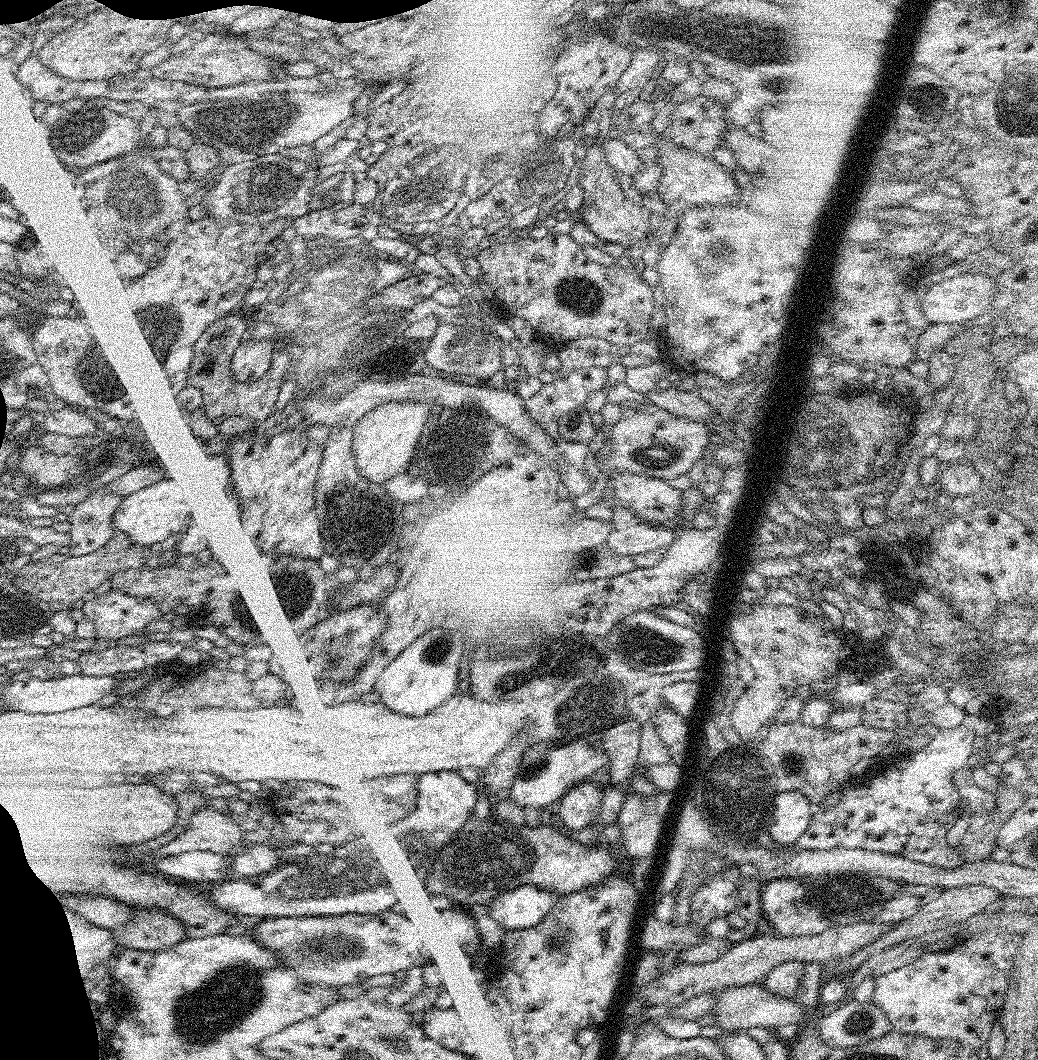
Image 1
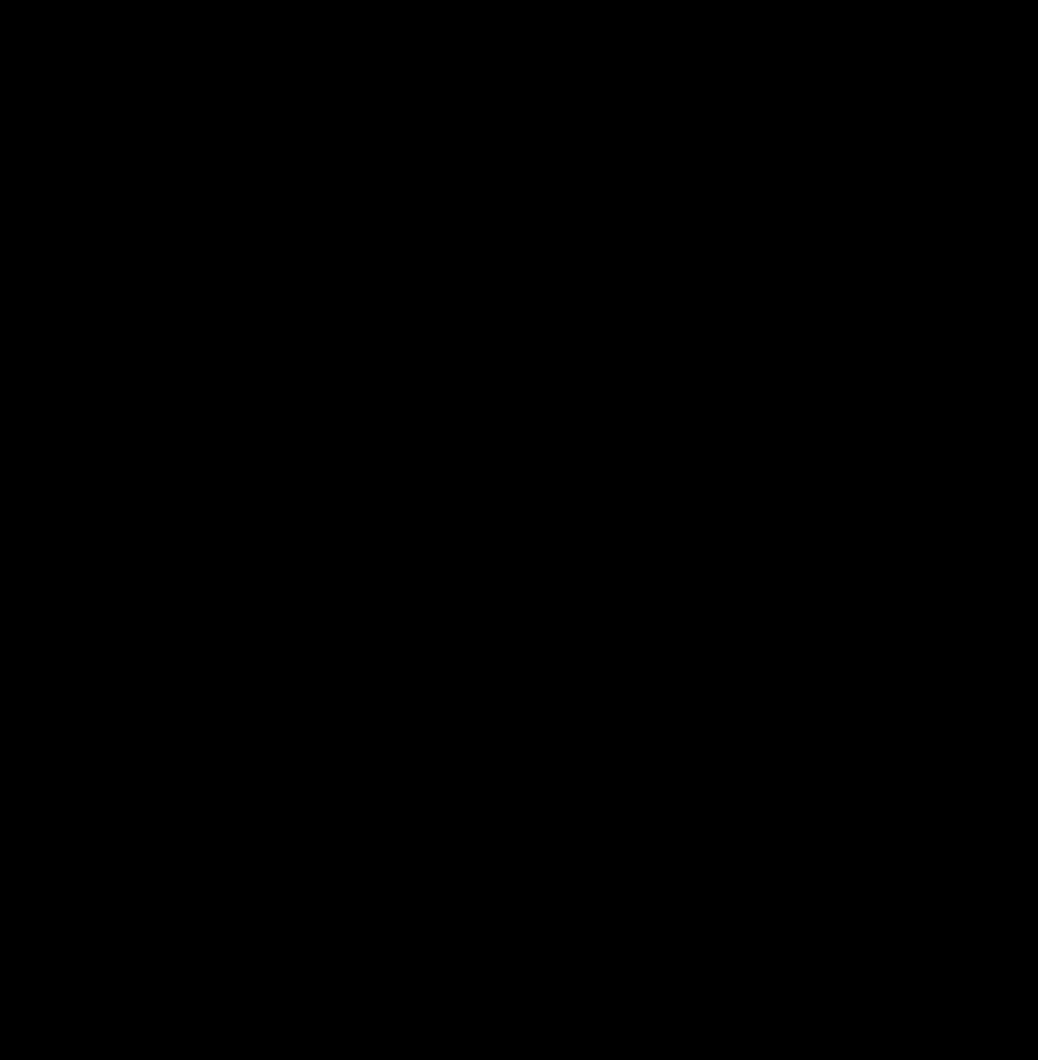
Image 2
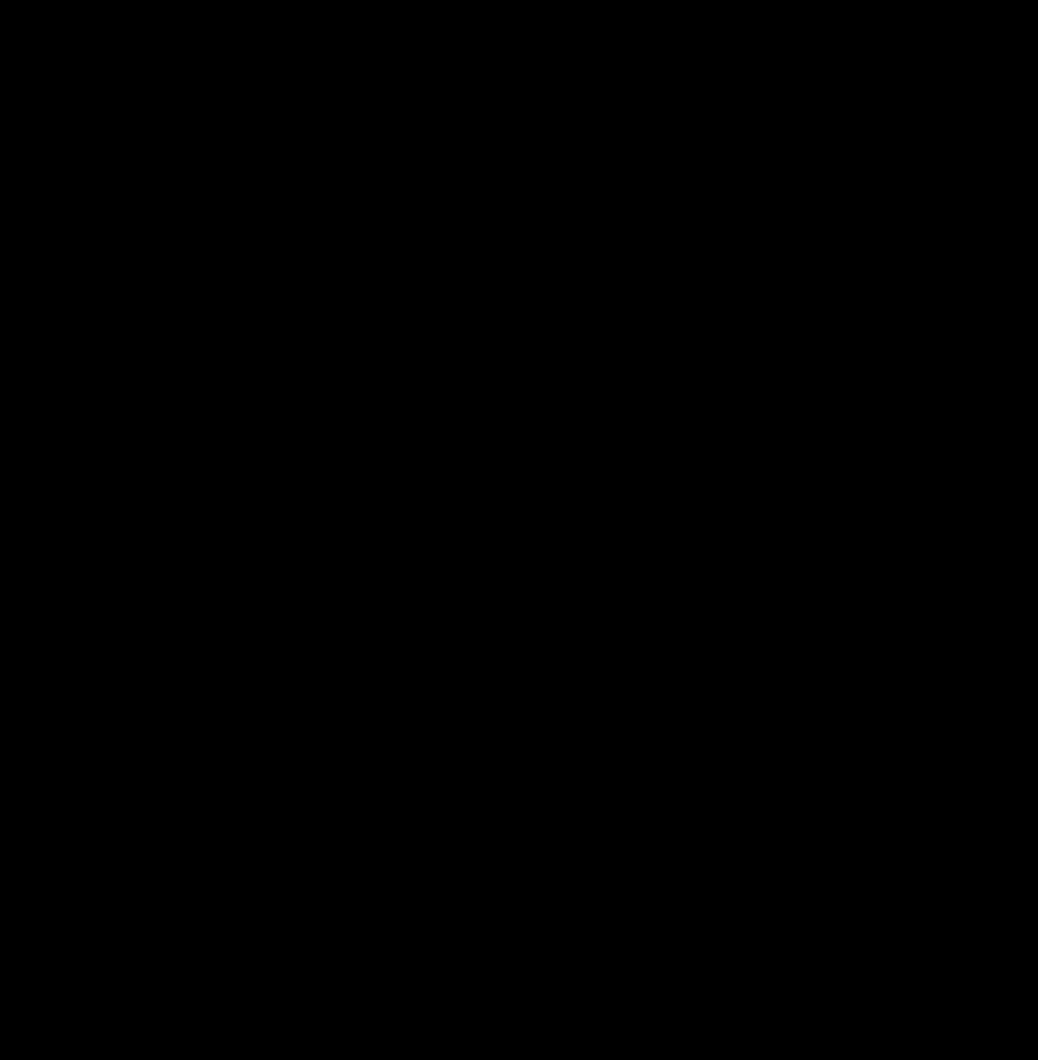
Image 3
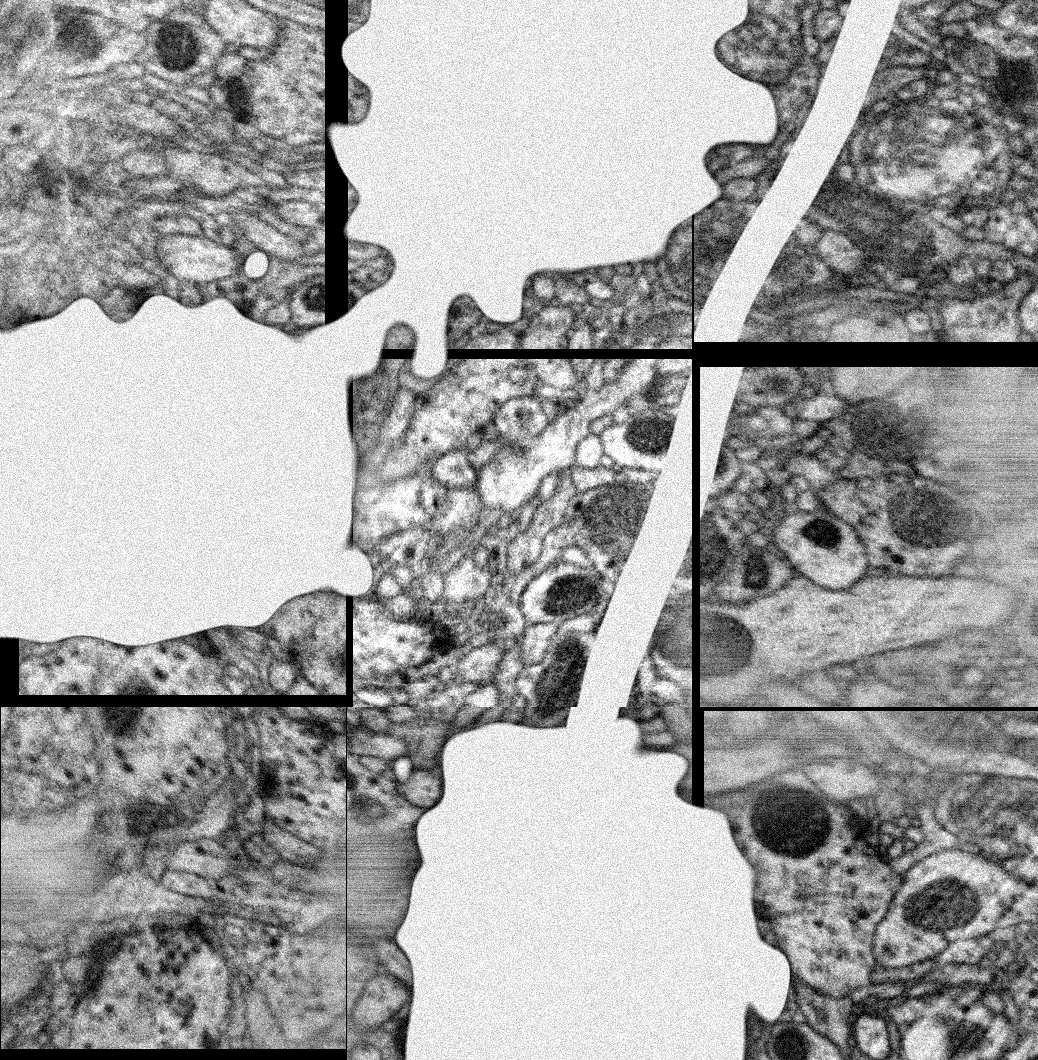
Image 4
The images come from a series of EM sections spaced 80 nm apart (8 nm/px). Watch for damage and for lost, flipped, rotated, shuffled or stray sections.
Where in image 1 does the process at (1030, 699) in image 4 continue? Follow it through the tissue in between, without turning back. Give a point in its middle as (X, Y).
(212, 831)

